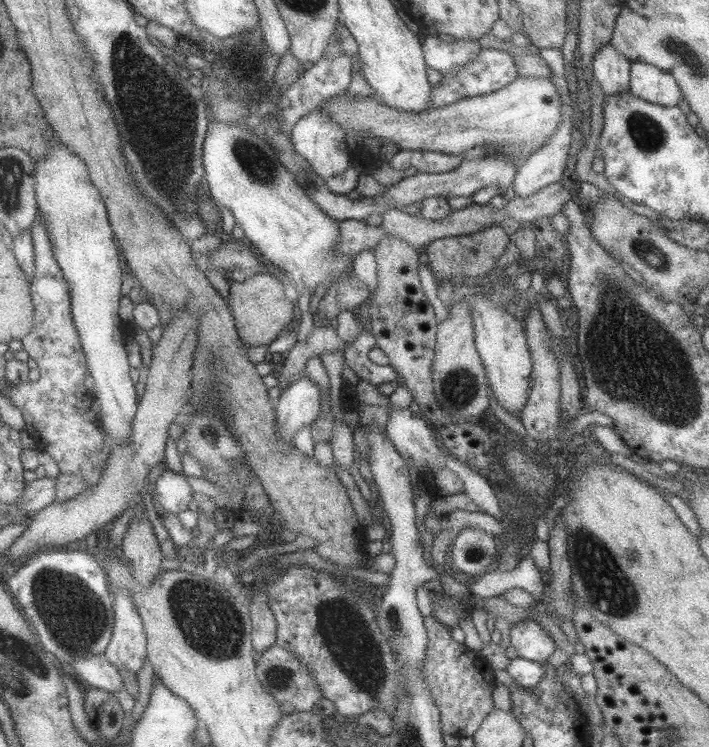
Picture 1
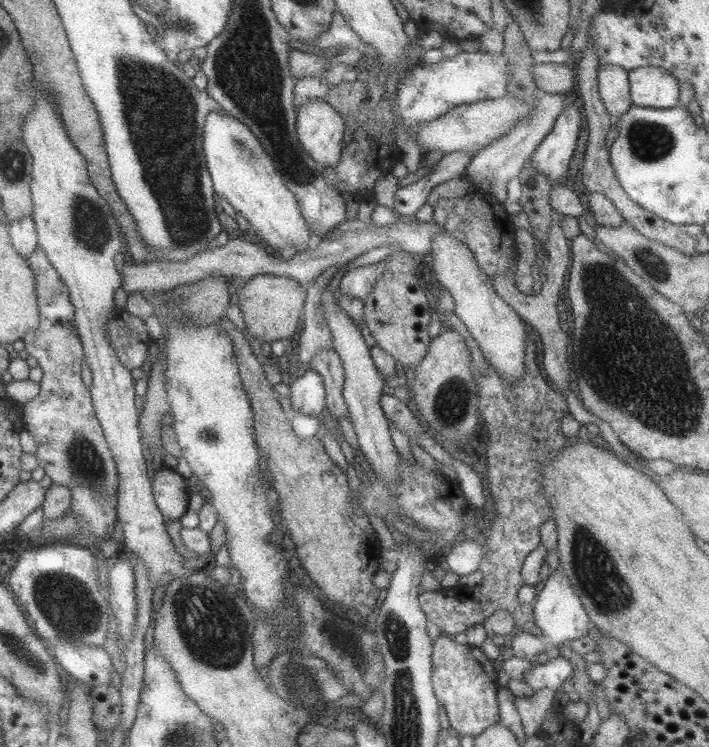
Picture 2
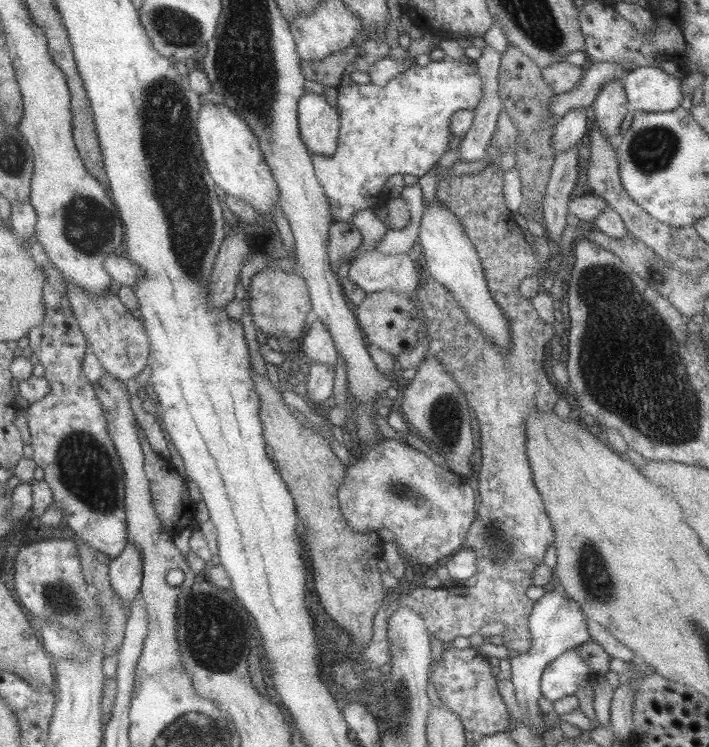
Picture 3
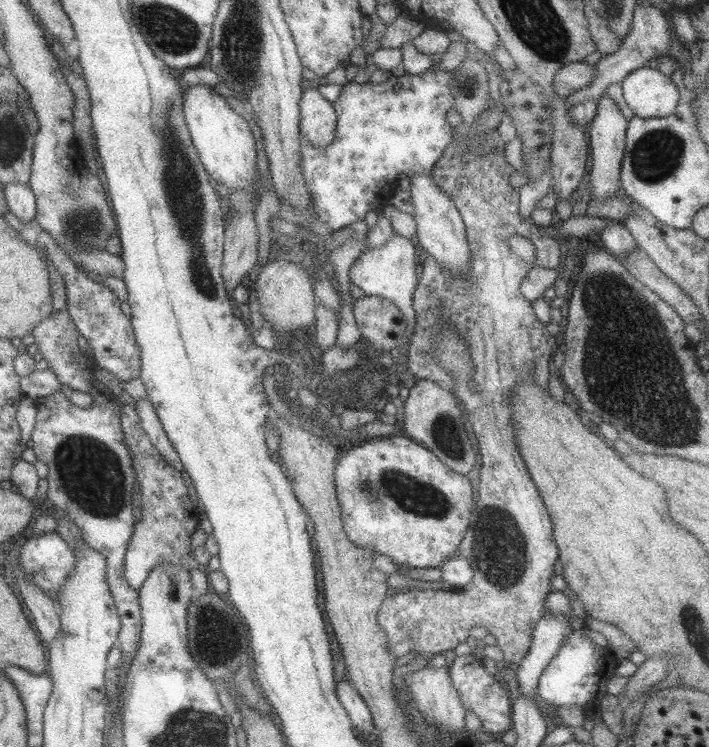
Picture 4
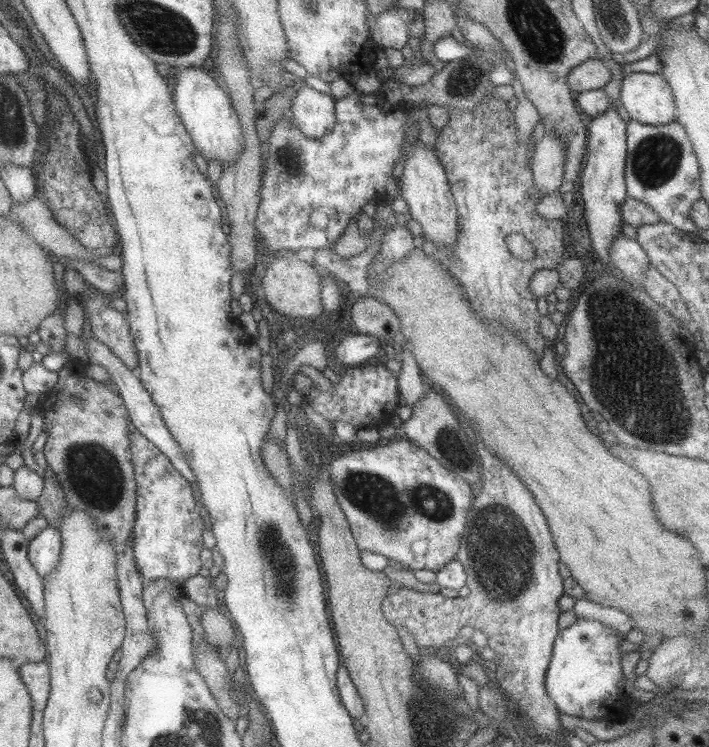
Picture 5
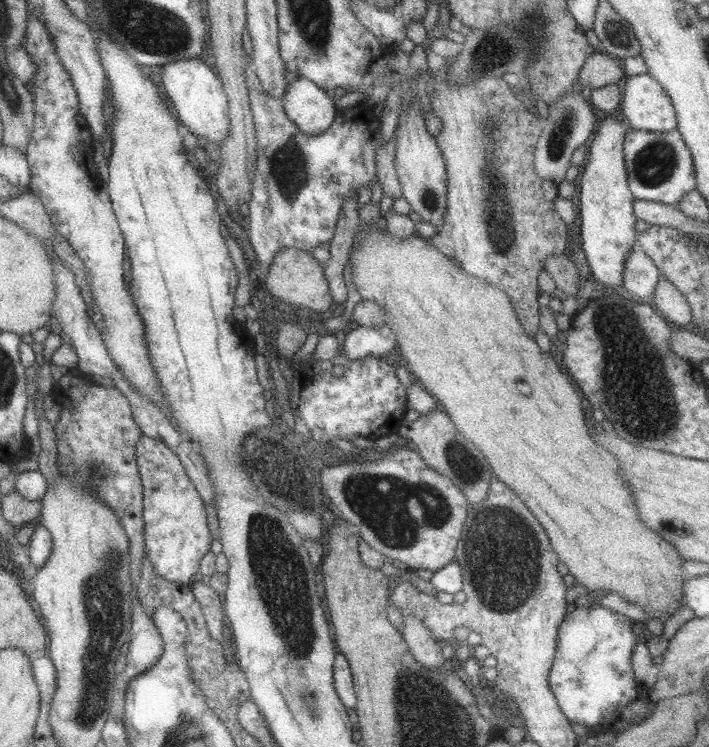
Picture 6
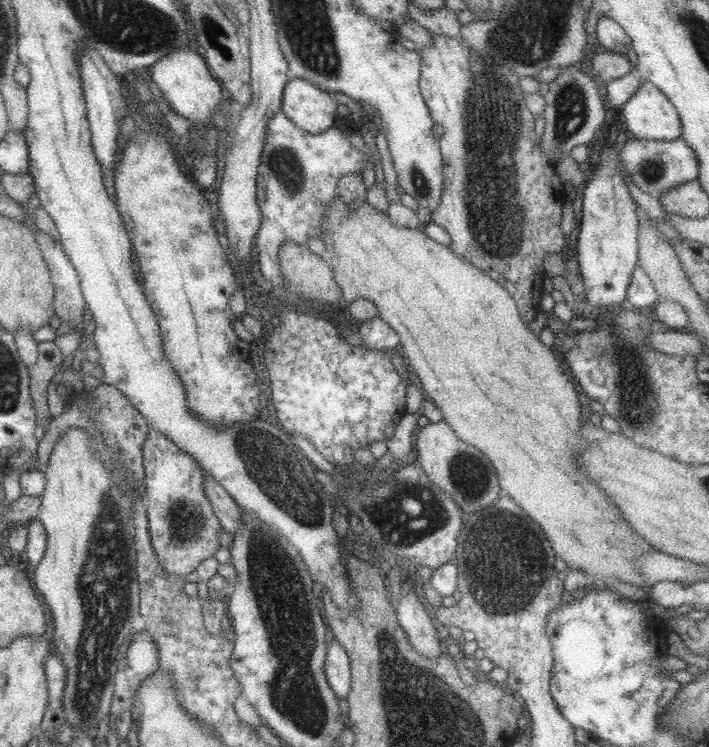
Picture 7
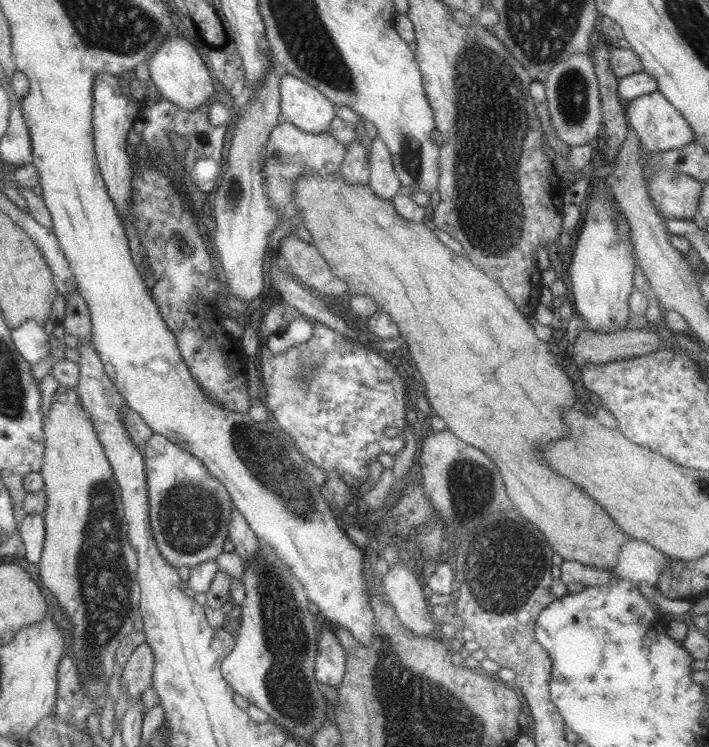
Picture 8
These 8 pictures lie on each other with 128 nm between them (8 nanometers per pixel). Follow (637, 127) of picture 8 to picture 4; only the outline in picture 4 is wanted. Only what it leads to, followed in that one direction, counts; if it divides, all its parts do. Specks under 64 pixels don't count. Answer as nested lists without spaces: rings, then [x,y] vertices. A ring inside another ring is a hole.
[[[653,67],[636,68],[621,84],[624,102],[636,117],[666,117],[677,106],[677,86]]]

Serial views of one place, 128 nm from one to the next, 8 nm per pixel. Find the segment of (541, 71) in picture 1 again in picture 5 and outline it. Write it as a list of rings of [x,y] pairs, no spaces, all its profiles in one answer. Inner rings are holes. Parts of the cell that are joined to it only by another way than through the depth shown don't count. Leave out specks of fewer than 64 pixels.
[[[589,59],[569,70],[567,86],[573,95],[603,89],[611,80],[611,70],[602,59]]]

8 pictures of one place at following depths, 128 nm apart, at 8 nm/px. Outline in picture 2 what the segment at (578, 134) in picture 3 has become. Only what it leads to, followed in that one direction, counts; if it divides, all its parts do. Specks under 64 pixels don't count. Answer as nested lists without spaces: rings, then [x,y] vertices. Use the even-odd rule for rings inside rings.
[[[576,102],[563,108],[551,131],[530,155],[532,168],[544,174],[551,184],[567,173],[567,164],[573,156],[582,122],[579,112],[579,104]]]

